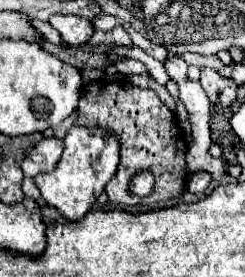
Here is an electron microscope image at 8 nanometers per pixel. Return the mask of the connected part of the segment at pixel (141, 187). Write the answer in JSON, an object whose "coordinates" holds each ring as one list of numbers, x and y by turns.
{"coordinates":[[141,170,139,174,135,174,135,178,129,182,129,192,145,198,149,196,153,190,153,176,149,174,149,170]]}

